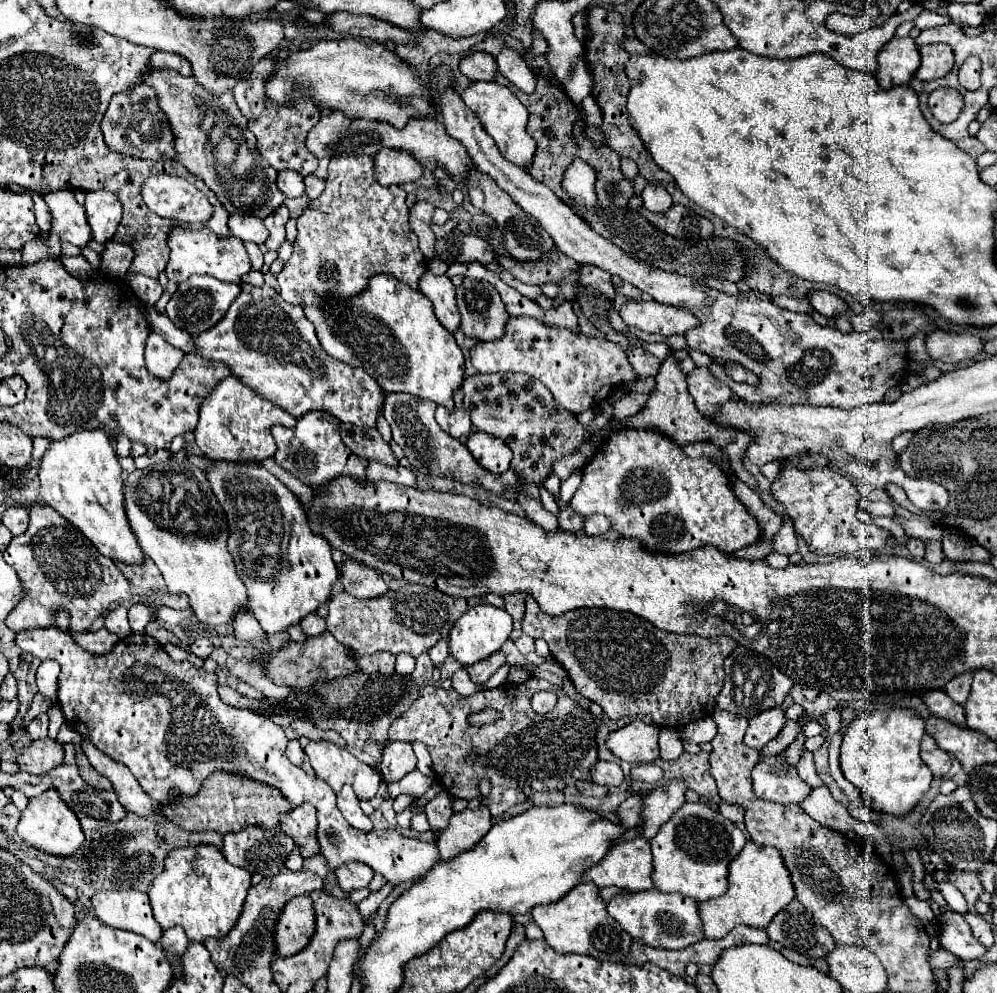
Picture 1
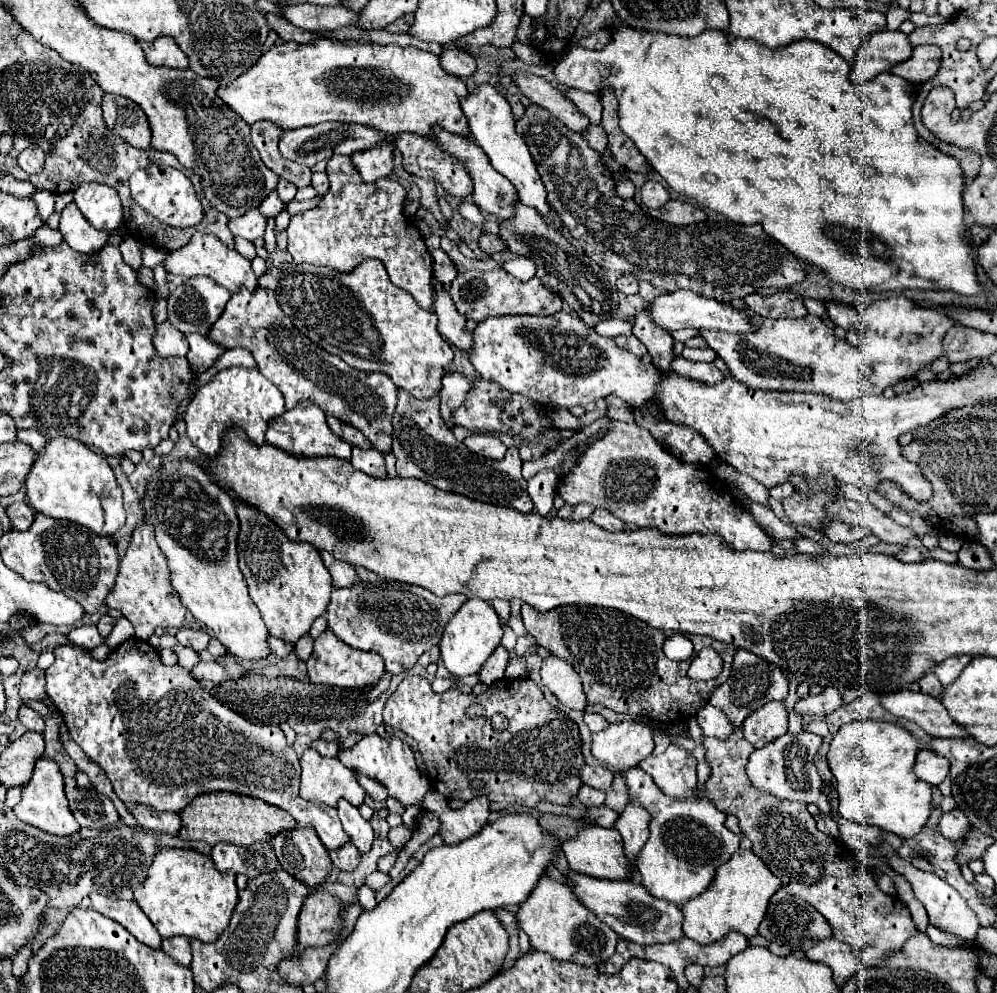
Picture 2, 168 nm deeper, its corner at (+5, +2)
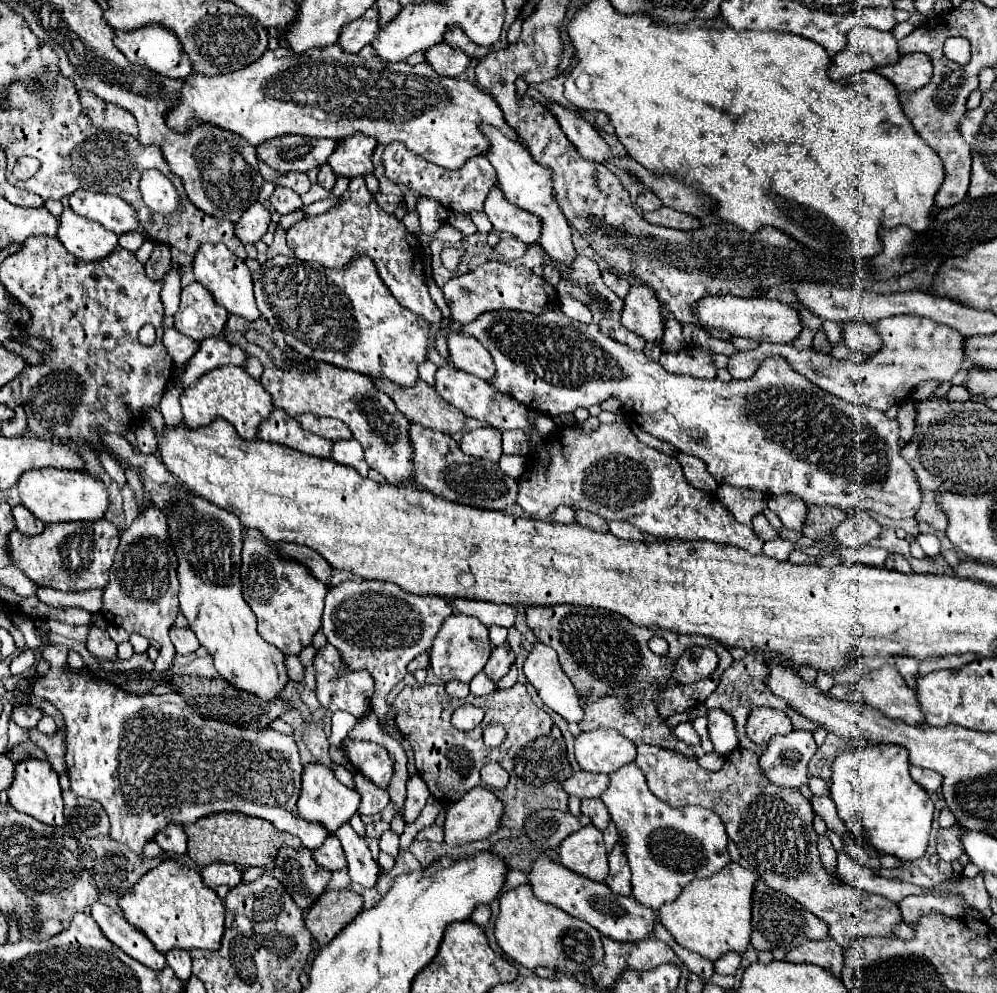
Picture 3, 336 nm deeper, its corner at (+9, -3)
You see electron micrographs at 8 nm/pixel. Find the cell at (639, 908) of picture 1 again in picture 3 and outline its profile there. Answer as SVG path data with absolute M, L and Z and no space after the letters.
M540 855L528 873L528 885L532 887L532 893L544 901L550 903L576 919L582 919L596 927L602 935L612 937L616 941L640 941L644 937L650 937L652 927L656 923L656 915L652 909L646 909L640 905L632 895L630 897L620 897L612 893L604 883L592 881L588 877L582 877L570 869L566 869L560 863L554 863L550 857Z

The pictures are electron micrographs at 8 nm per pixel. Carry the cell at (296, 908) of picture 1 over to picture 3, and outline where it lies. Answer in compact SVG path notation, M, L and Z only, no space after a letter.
M324 891L316 905L306 911L306 927L318 939L320 945L326 945L334 939L364 907L364 899L350 891Z

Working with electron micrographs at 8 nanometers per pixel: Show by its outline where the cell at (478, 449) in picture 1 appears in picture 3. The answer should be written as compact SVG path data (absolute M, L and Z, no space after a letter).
M482 427L482 429L468 431L460 439L460 449L466 455L478 457L478 459L498 461L502 455L502 431L494 427Z

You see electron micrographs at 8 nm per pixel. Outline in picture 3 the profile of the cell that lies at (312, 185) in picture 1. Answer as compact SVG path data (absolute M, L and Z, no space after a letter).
M322 165L322 167L320 167L318 183L320 183L324 189L328 189L328 191L334 187L334 183L336 183L336 175L334 175L334 171L332 171L328 165Z

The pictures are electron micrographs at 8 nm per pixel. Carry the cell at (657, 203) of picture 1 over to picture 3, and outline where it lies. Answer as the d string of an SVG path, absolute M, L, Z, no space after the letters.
M644 191L644 193L640 193L636 203L638 203L638 207L640 207L642 211L654 211L654 209L662 207L662 201L660 201L652 191Z

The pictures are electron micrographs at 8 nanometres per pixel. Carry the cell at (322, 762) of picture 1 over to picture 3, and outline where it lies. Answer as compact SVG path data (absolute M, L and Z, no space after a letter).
M320 763L314 765L304 765L304 775L302 775L302 793L298 797L298 815L304 821L310 823L320 823L324 829L328 829L330 833L336 833L336 829L350 821L350 817L358 811L360 807L360 795L354 789L348 789L346 785L342 785L334 773L326 767L322 767Z

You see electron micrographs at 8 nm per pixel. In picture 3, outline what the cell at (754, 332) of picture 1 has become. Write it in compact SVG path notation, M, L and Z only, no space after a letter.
M896 315L882 319L874 327L882 337L882 349L868 357L868 361L862 365L818 353L816 349L798 351L788 343L760 343L760 347L754 351L740 351L738 355L730 357L728 371L734 379L750 379L764 361L764 357L774 353L782 355L798 373L808 377L820 389L838 395L848 403L888 411L892 405L900 405L902 401L906 401L918 383L930 379L950 381L966 363L964 337L948 325L918 315Z

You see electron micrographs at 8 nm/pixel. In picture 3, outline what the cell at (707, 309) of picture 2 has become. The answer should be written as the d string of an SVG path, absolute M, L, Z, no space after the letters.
M706 297L694 305L694 315L698 317L700 325L704 327L716 327L726 329L736 337L750 337L756 341L768 341L768 343L792 343L800 331L800 313L796 307L766 299L766 297L750 297L750 299L738 299L738 297Z

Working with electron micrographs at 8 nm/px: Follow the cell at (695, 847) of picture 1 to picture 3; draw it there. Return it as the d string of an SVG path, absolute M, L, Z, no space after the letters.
M636 763L610 773L610 783L602 793L602 801L624 843L624 853L632 871L632 897L652 911L658 911L664 903L672 903L692 879L712 877L730 861L726 851L728 835L716 813L694 805L666 805L650 793Z

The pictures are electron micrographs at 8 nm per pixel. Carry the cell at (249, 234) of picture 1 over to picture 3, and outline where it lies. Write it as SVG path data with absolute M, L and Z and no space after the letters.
M258 201L246 209L242 219L236 223L236 235L242 243L256 243L264 237L270 225L270 211Z

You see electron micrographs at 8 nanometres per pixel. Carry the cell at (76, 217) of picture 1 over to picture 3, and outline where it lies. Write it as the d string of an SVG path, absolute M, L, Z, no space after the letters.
M70 207L60 217L58 239L62 245L82 261L98 261L108 257L118 247L118 235L102 229L94 221L78 217Z

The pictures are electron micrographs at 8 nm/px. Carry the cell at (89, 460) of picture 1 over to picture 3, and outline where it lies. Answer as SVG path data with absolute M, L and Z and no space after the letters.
M30 469L18 479L18 493L24 507L28 507L44 523L56 521L96 521L108 509L106 485L86 471L66 469Z

